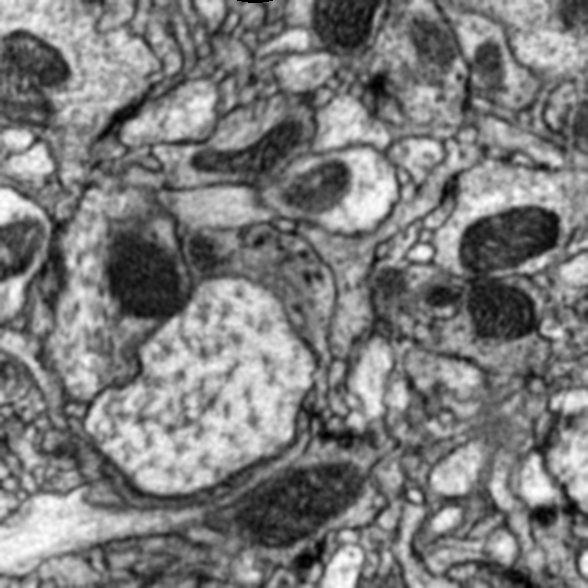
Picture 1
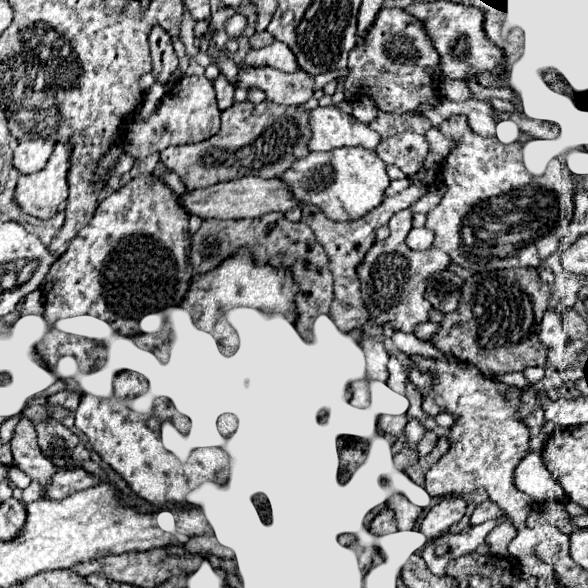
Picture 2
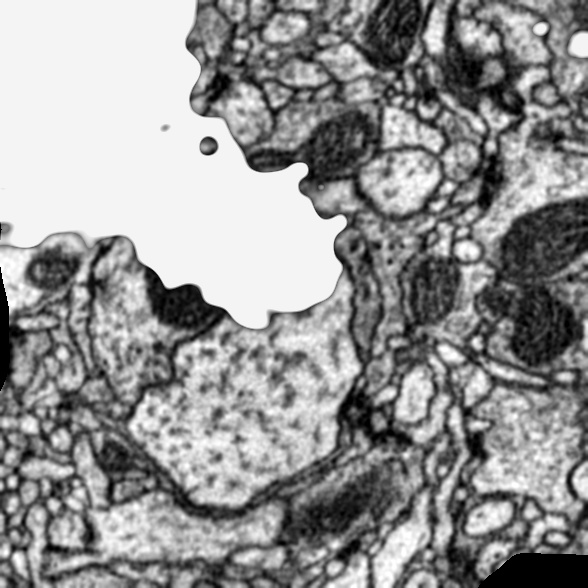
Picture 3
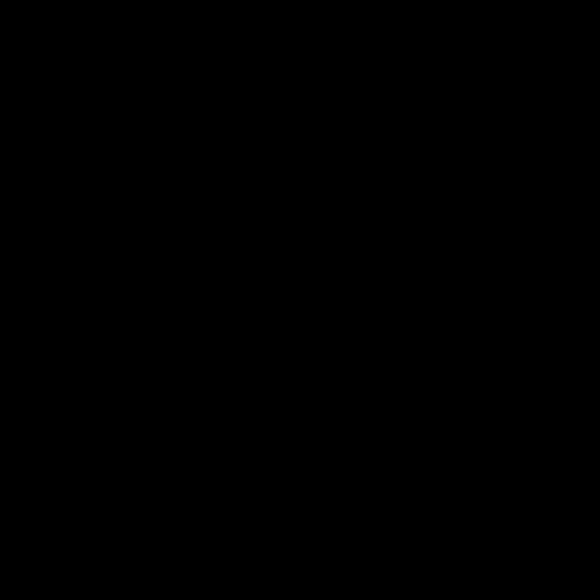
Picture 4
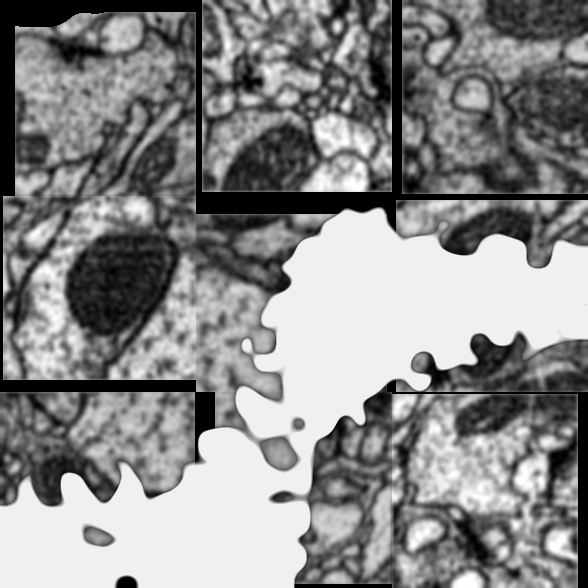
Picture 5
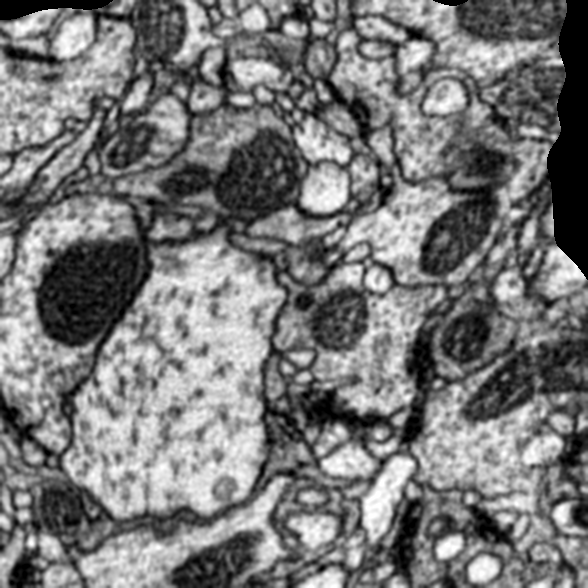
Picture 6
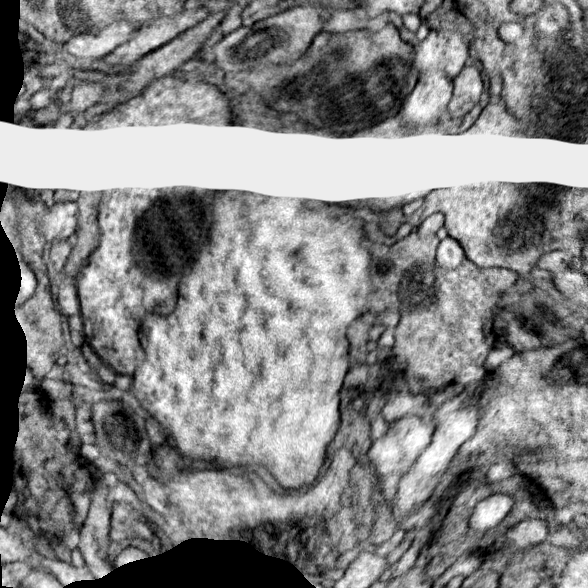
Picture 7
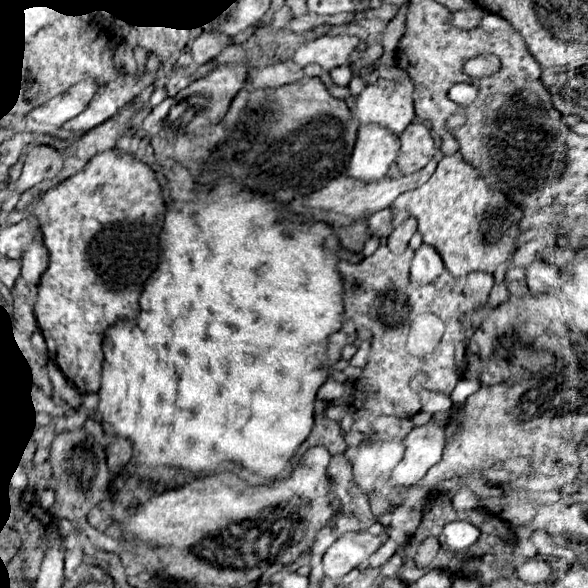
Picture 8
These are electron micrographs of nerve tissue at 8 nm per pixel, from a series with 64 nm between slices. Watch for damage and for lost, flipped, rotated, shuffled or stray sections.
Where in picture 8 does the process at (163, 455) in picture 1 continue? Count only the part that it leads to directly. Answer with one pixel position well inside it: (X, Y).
(226, 362)

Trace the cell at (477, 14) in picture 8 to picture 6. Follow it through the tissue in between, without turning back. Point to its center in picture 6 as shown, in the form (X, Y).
(371, 49)

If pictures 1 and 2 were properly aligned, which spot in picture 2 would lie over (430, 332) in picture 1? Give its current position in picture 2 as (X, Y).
(427, 326)

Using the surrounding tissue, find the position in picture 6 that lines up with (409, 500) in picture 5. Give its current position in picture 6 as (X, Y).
(423, 494)

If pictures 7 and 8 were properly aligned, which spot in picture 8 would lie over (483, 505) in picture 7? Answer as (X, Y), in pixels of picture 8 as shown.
(450, 528)

